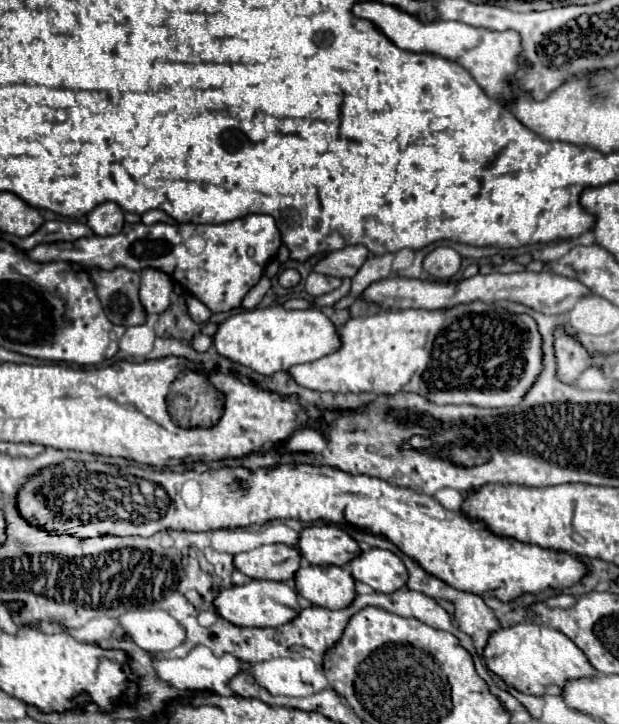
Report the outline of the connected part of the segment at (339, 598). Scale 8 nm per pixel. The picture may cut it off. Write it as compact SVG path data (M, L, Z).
M302 566L294 574L294 586L310 604L324 608L346 608L354 596L352 574L340 566Z

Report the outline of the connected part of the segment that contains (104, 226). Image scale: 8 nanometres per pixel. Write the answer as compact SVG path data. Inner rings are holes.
M104 202L88 214L88 226L98 236L112 236L124 226L124 212L116 204Z

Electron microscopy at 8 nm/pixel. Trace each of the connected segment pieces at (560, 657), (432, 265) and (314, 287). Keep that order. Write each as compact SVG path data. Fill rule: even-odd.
M522 622L506 630L492 632L486 648L482 650L482 658L486 668L494 672L498 678L502 678L506 686L512 686L518 692L534 696L542 694L558 696L566 680L596 674L584 652L568 636L536 622Z
M440 246L424 258L424 270L434 280L442 280L442 282L450 280L460 270L460 264L462 264L460 254L450 246Z
M312 272L306 280L306 292L310 296L322 296L322 294L328 294L328 292L336 290L340 284L342 284L340 278L332 278L332 276Z

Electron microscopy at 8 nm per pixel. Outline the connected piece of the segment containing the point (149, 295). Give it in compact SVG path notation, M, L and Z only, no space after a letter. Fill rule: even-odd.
M152 268L142 270L142 286L140 286L140 302L146 314L162 314L170 304L172 294L172 278L164 272L156 272Z

